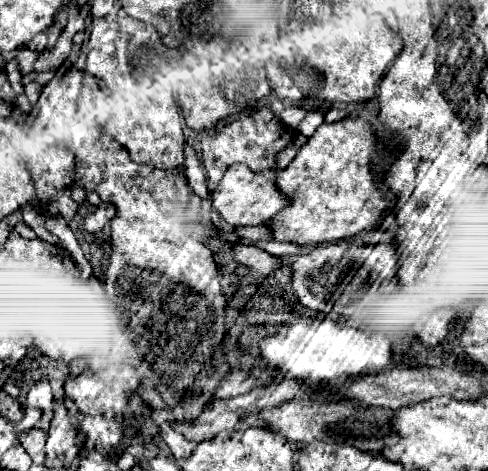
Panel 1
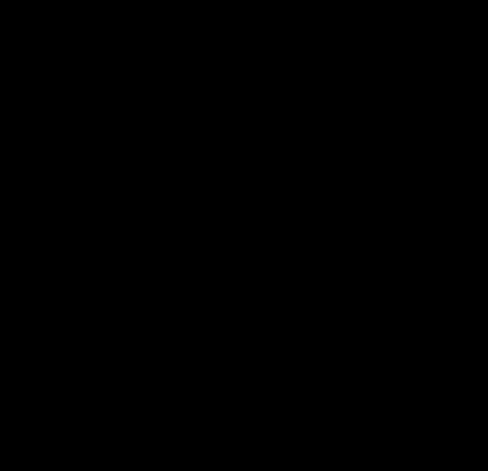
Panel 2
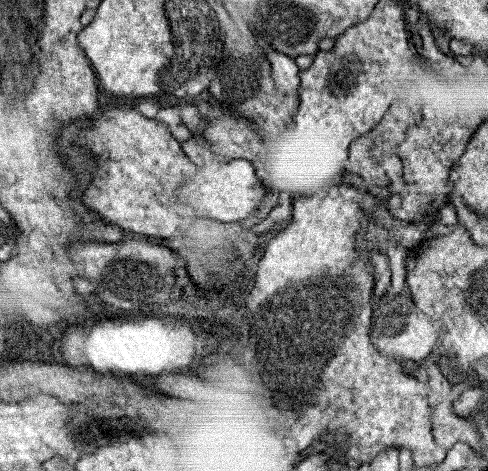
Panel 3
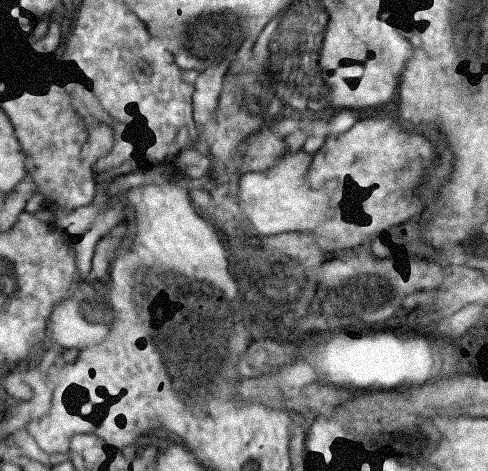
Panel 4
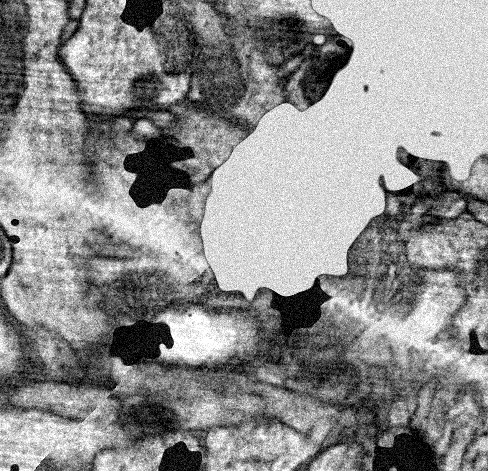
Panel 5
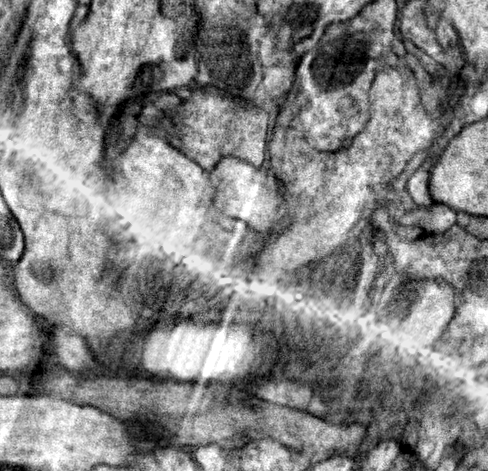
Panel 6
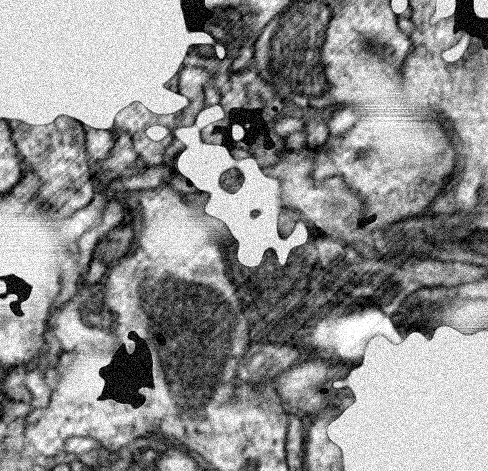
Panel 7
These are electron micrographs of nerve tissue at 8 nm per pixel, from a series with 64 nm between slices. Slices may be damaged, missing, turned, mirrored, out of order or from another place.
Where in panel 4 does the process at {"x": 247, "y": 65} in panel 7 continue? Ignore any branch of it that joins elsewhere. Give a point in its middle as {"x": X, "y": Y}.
{"x": 246, "y": 51}

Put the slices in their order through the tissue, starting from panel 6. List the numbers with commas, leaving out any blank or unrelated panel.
6, 5, 1, 3, 4, 7

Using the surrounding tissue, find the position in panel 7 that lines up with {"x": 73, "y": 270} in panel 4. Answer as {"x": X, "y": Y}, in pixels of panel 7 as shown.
{"x": 70, "y": 273}

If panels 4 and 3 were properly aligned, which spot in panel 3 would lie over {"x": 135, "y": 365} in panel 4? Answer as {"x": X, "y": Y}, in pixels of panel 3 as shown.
{"x": 347, "y": 379}

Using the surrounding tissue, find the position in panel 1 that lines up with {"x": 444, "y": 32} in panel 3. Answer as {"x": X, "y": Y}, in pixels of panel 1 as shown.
{"x": 52, "y": 28}

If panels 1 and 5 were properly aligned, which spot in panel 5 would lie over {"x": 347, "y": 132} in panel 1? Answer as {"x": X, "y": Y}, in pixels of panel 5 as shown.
{"x": 112, "y": 138}

